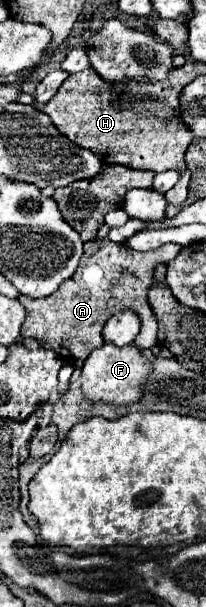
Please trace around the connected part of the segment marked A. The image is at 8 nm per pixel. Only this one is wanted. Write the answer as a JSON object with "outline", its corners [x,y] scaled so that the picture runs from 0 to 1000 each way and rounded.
{"outline":[[[519,392],[422,399],[364,455],[316,461],[267,484],[170,494],[141,488],[92,491],[131,511],[102,554],[170,557],[209,573],[286,567],[296,573],[248,577],[286,580],[316,593],[422,593],[451,577],[500,570],[490,544],[510,530],[587,511],[646,511],[684,524],[684,547],[660,554],[655,567],[684,577],[743,573],[762,567],[762,527],[714,498],[714,474],[743,465],[752,438],[782,432],[811,435],[869,418],[869,412],[879,405],[859,402],[801,402],[791,409],[733,415],[665,415]]]}

